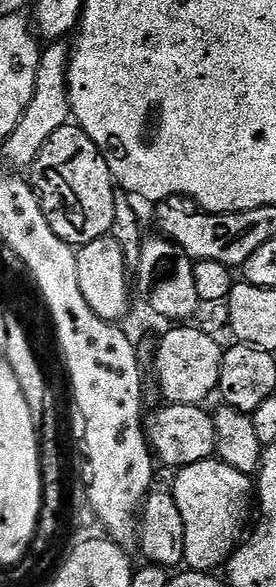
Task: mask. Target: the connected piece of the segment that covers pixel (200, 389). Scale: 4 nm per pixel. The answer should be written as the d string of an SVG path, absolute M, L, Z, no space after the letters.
M176 325L173 331L168 331L157 342L154 347L154 368L156 367L156 379L160 382L160 391L165 395L169 404L174 403L194 403L203 404L204 398L208 394L215 392L220 386L220 370L222 369L222 357L225 348L216 344L216 339L212 335L207 335L204 331L199 331L192 325Z

